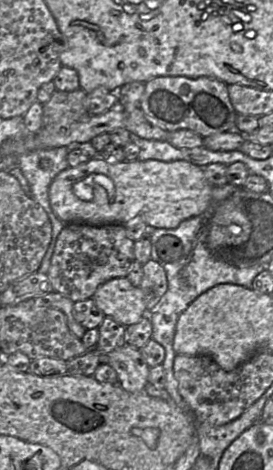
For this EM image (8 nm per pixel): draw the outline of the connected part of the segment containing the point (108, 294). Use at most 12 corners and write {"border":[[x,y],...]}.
{"border":[[126,278],[92,297],[106,317],[129,327],[147,314],[145,295]]}

